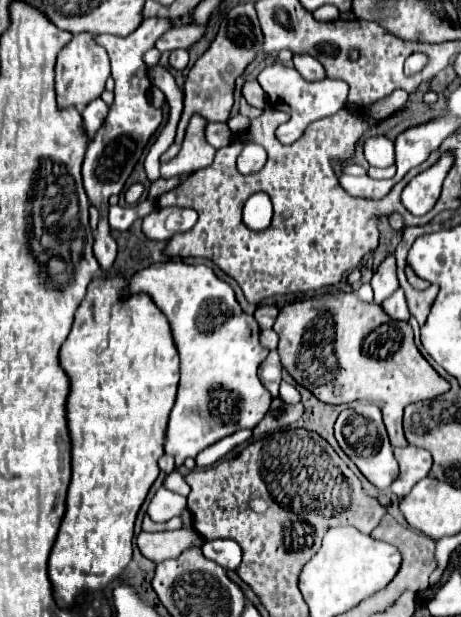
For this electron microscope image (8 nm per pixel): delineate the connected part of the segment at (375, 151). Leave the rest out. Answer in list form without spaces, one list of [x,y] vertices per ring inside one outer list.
[[[386,136],[368,137],[364,140],[364,154],[370,166],[388,168],[394,164],[394,142]]]

